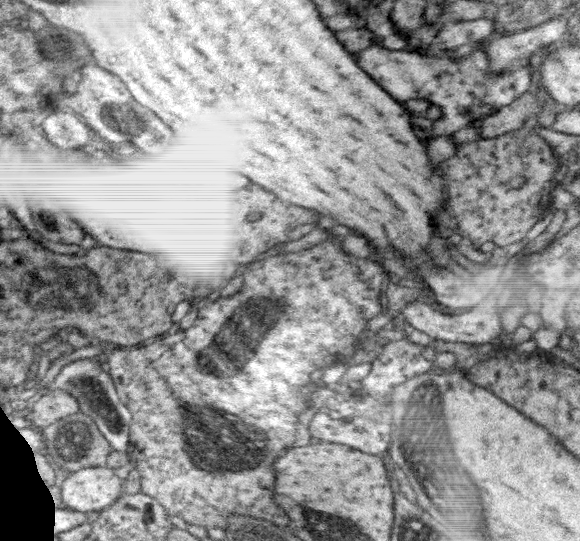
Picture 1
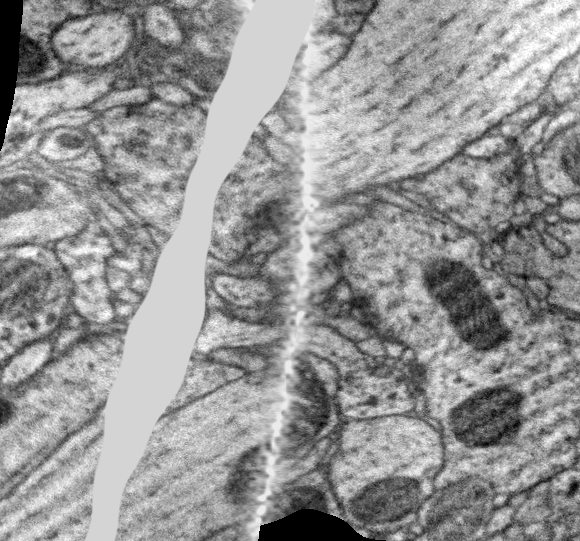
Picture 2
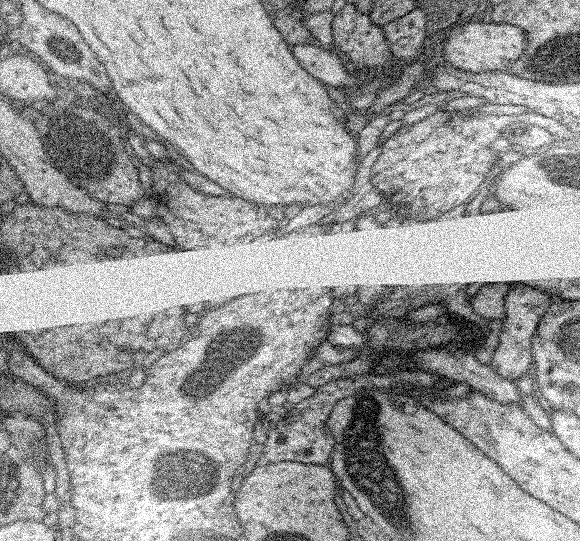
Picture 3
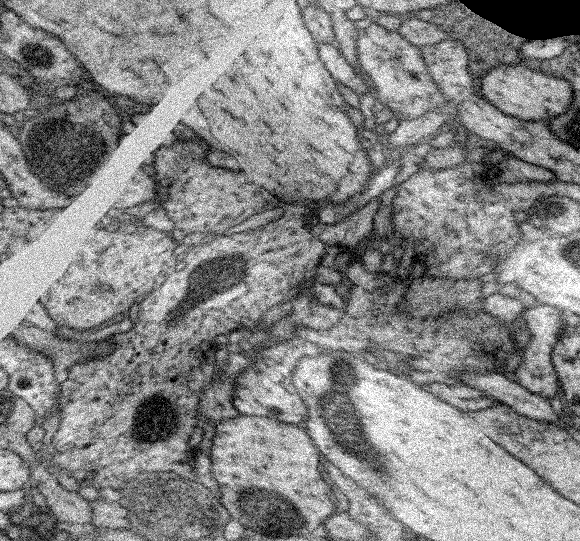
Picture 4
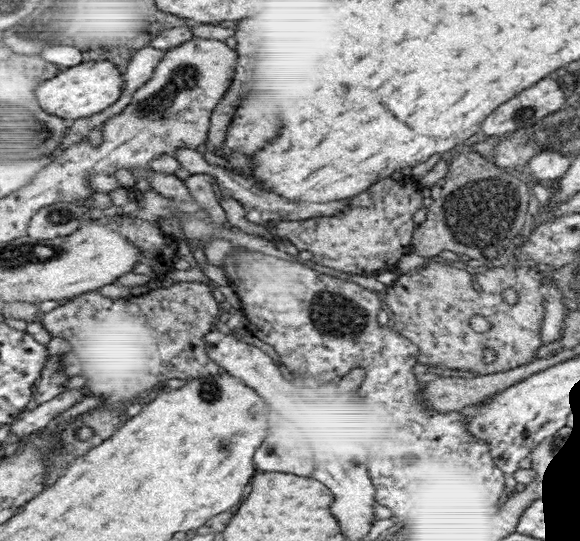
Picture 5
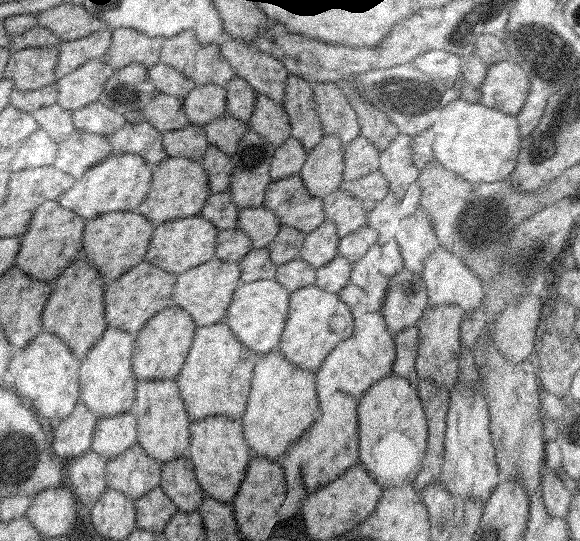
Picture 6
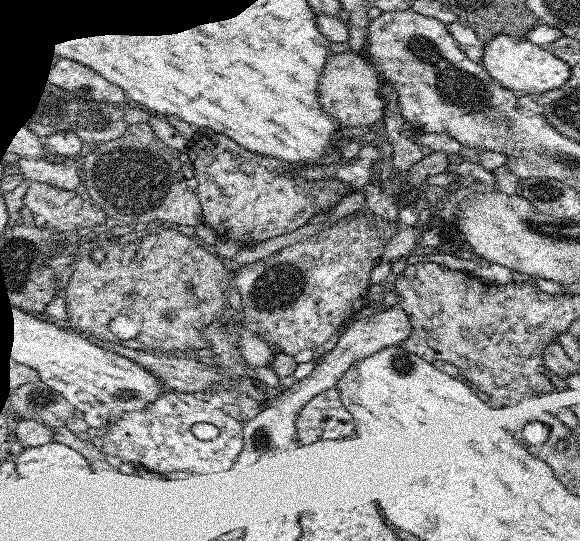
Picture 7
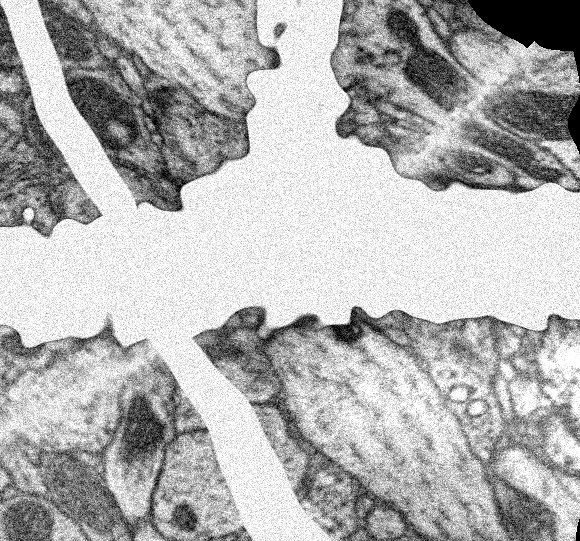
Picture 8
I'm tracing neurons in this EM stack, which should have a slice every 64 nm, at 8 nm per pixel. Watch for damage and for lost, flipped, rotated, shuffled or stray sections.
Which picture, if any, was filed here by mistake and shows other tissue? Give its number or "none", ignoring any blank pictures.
6

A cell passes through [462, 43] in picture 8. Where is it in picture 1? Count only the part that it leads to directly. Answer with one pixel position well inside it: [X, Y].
[578, 75]

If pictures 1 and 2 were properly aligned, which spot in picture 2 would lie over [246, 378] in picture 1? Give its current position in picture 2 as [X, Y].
[463, 355]

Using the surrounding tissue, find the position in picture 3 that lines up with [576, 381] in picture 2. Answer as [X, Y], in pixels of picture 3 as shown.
[83, 450]

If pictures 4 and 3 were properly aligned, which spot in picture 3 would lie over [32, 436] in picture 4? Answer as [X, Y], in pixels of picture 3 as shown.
[45, 502]

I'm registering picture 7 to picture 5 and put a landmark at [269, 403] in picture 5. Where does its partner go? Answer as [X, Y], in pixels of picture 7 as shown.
[344, 376]

